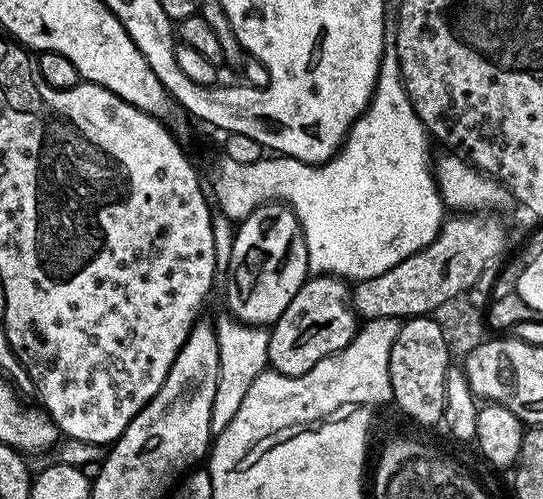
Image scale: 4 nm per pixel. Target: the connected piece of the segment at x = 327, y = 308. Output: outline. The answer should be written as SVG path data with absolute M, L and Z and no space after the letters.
M312 275L290 299L286 311L270 326L268 363L275 372L287 377L306 375L310 367L342 351L358 332L358 318L352 309L350 285L343 277Z

